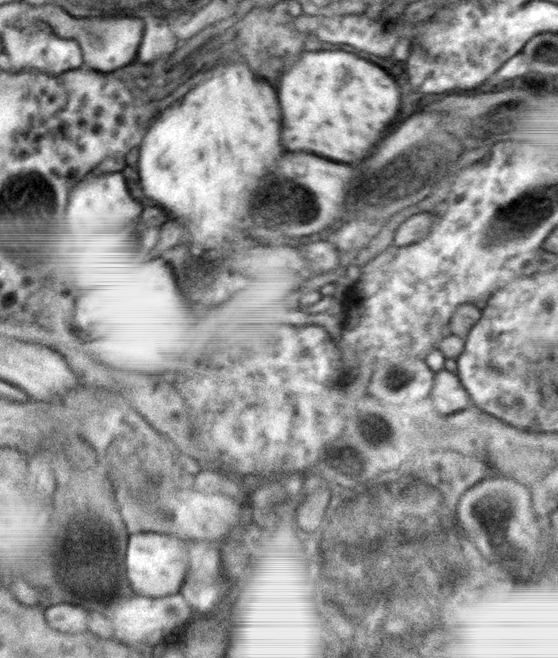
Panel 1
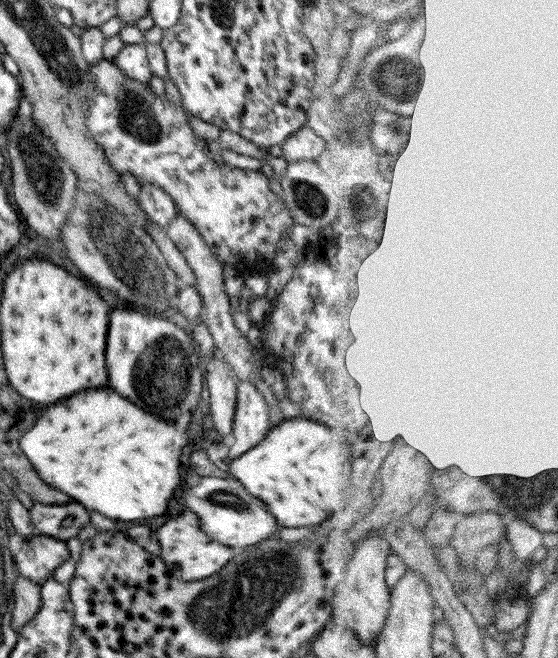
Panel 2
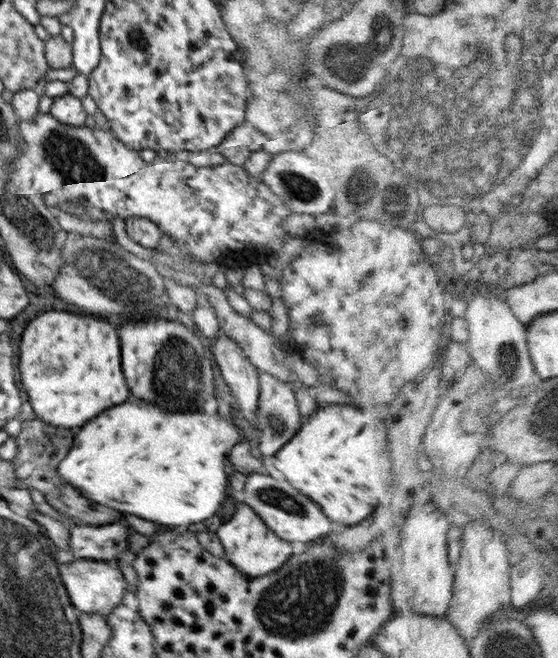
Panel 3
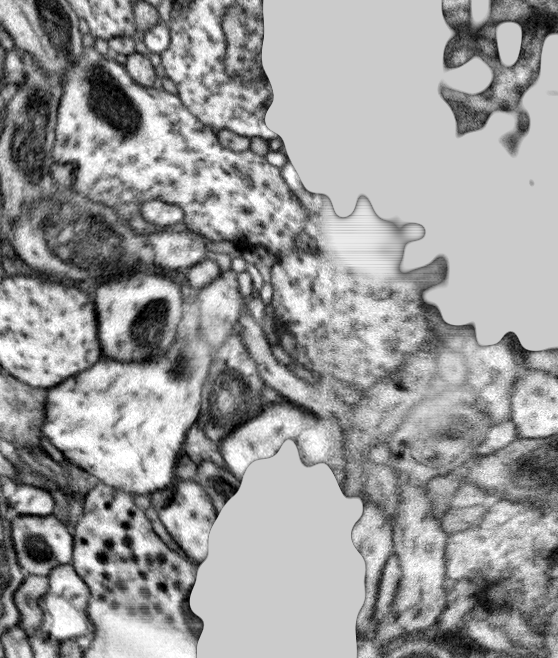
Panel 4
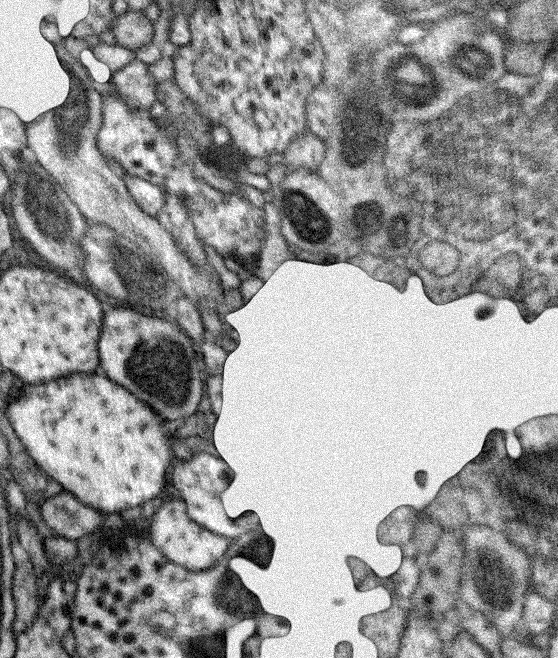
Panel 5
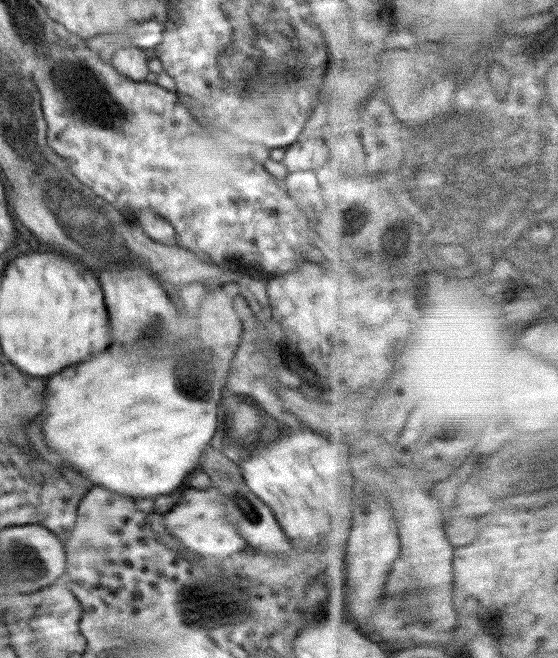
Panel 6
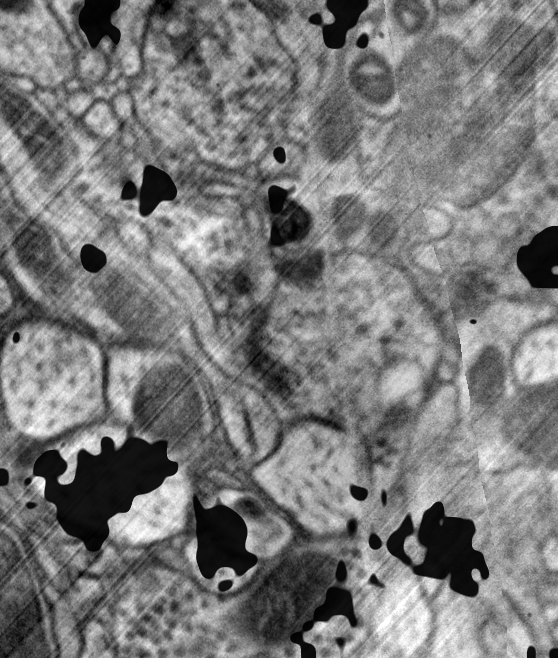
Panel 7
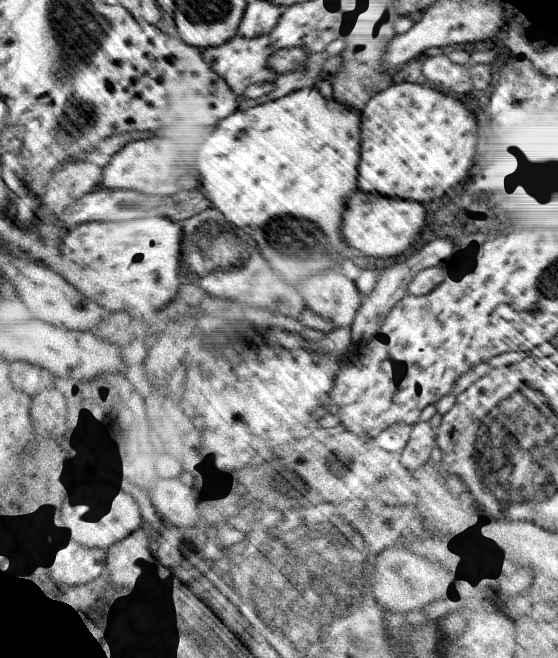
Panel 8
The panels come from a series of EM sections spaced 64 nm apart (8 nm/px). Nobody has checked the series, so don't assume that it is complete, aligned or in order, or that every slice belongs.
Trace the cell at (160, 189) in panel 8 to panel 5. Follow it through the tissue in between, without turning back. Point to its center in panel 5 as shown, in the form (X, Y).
(184, 543)

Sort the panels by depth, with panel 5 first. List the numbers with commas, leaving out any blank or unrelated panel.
5, 7, 2, 3, 1, 4, 6, 8

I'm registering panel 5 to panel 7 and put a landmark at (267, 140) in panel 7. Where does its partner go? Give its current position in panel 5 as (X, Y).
(293, 133)

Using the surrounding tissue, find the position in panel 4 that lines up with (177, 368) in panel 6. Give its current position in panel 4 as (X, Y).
(169, 351)

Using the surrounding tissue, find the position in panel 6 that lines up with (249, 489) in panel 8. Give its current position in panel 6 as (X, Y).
(423, 273)

